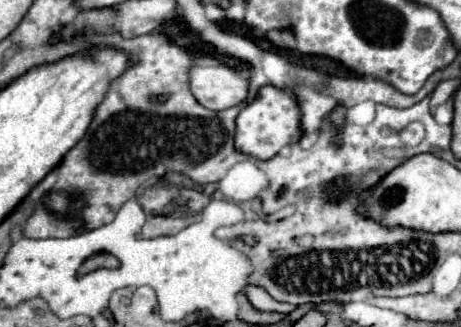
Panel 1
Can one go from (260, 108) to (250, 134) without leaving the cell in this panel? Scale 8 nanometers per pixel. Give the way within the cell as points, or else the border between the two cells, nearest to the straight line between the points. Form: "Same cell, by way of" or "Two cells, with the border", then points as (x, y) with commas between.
Same cell, by way of (254, 116)

